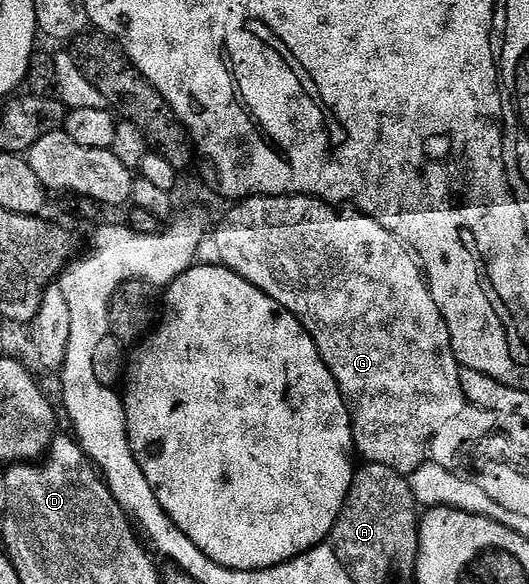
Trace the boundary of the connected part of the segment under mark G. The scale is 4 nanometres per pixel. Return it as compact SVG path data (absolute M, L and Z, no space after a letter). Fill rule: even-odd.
M249 196L247 200L239 201L228 212L228 217L217 226L214 237L219 241L219 249L222 253L221 265L236 272L246 282L250 282L262 294L274 298L310 334L314 346L318 346L318 354L322 362L330 370L334 382L338 382L338 390L344 399L344 405L352 419L352 442L357 453L360 452L369 464L378 466L390 466L390 470L411 474L424 463L424 457L428 454L428 445L432 443L432 436L446 422L446 418L454 416L464 404L464 395L460 385L460 365L456 362L456 356L450 346L450 334L446 330L446 322L434 302L434 298L428 289L428 282L424 279L423 271L411 252L405 248L402 241L394 238L390 230L378 226L374 218L363 216L355 210L341 210L339 207L318 200L314 196Z

